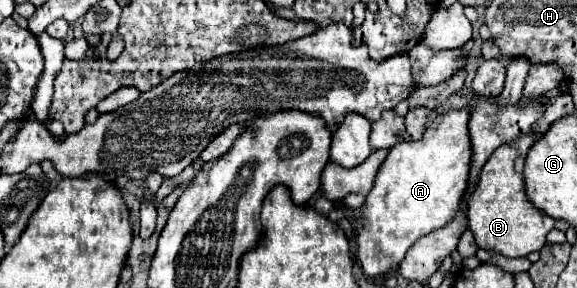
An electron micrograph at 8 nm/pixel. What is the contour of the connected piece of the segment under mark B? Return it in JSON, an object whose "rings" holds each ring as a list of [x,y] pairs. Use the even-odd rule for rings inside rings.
{"rings":[[[526,133],[514,143],[498,147],[486,161],[480,173],[476,191],[468,203],[468,225],[474,233],[476,247],[502,253],[506,257],[526,257],[532,251],[540,251],[546,245],[546,235],[554,229],[556,219],[536,209],[524,189],[524,161],[528,149],[538,141],[538,133]]]}

